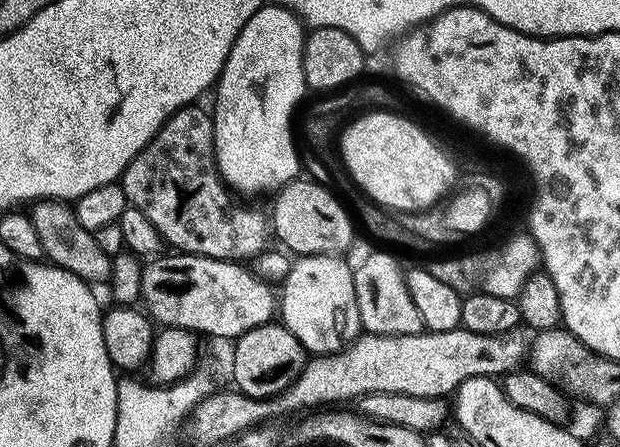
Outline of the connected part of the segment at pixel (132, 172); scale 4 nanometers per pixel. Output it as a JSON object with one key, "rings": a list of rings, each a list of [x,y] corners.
{"rings":[[[192,103],[184,107],[184,109],[178,109],[178,111],[159,128],[155,138],[127,164],[127,169],[121,178],[124,195],[127,197],[131,207],[136,208],[137,211],[141,211],[141,214],[145,215],[149,223],[159,232],[162,240],[166,242],[167,245],[172,245],[170,247],[172,250],[180,253],[196,253],[202,257],[212,257],[213,259],[221,259],[222,261],[247,263],[268,248],[267,233],[269,237],[269,217],[266,212],[262,213],[259,209],[246,209],[243,205],[231,205],[231,197],[233,198],[232,190],[223,182],[223,177],[219,173],[219,168],[215,162],[215,123],[212,114],[208,112],[208,110],[206,113],[201,106],[202,104]]]}

